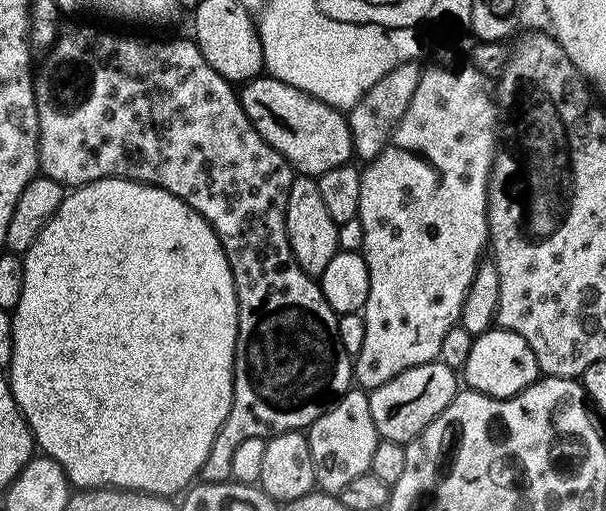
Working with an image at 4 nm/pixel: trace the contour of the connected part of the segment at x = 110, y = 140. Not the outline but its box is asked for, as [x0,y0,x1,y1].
[33,27,354,483]

